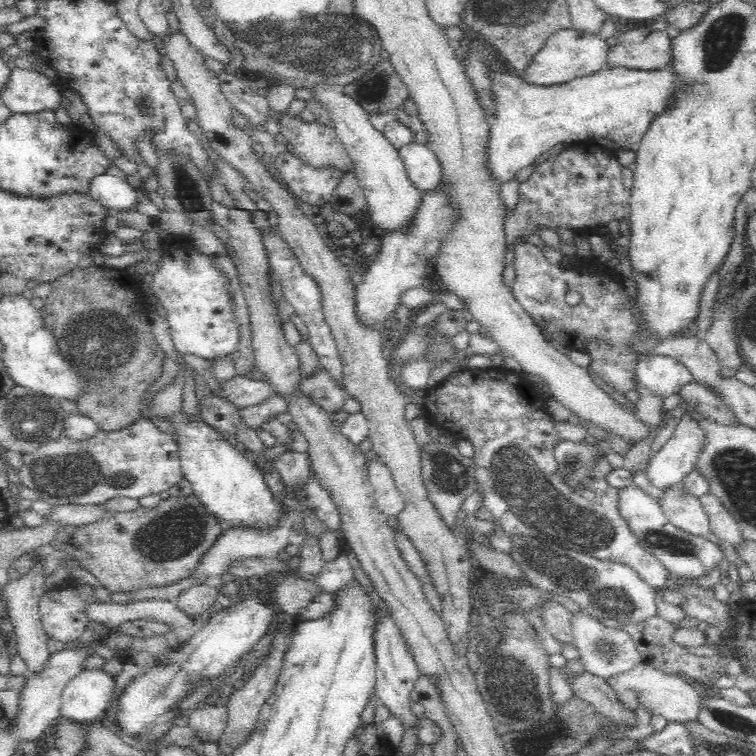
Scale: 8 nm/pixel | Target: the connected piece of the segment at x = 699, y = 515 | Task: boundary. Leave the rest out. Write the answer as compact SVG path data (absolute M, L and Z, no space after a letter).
M683 480L670 486L662 486L662 494L654 503L660 507L666 521L683 532L707 537L711 532L710 520L699 496L696 496Z

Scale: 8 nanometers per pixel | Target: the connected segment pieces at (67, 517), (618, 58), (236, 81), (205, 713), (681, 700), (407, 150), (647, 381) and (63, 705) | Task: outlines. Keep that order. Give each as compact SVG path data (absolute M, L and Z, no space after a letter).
M72 503L51 508L51 516L45 520L54 520L64 525L81 526L93 524L112 512L104 505L81 505Z
M650 25L628 30L619 34L618 44L609 50L607 67L626 67L638 69L664 69L674 64L674 40L666 31L652 30Z
M225 70L218 72L215 76L233 110L238 111L256 125L264 125L267 120L270 120L271 107L268 98L252 90L247 84L248 80L240 75L228 74Z
M205 706L191 712L184 720L184 724L194 731L198 742L217 743L222 730L228 724L229 712L224 706Z
M642 663L632 672L615 676L609 680L609 683L615 688L619 694L619 699L625 704L629 704L628 708L633 708L641 703L647 712L657 713L664 716L668 721L684 722L686 720L696 720L701 714L704 698L679 675L665 674Z
M422 143L397 148L409 180L418 191L434 191L441 184L441 167L436 155Z
M643 354L637 362L637 377L640 384L648 392L652 392L658 398L668 398L678 396L682 387L689 385L693 380L693 374L683 365L671 356Z
M82 670L70 676L60 690L58 718L81 725L98 723L113 698L115 677L103 670Z

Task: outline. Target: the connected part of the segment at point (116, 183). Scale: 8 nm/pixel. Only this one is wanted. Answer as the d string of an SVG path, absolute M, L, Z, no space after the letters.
M104 174L92 182L89 196L106 210L118 210L119 213L136 211L139 199L137 189L126 179Z

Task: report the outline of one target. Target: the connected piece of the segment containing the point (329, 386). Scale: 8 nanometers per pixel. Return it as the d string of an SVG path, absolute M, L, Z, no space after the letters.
M318 371L312 378L303 377L301 389L309 394L327 413L340 412L344 404L344 395L340 387L336 387L326 371Z

